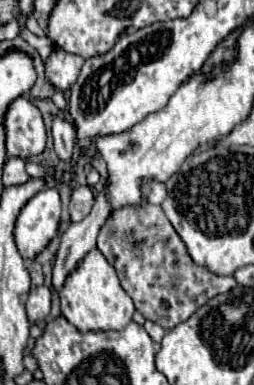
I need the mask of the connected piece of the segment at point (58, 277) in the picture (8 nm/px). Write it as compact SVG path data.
M100 191L96 195L96 203L90 215L84 217L80 223L70 223L62 233L60 247L56 253L54 273L52 273L52 289L56 293L62 291L62 287L66 285L66 279L82 263L86 253L92 247L96 247L96 237L106 217L108 217L108 205L104 205L104 191Z

